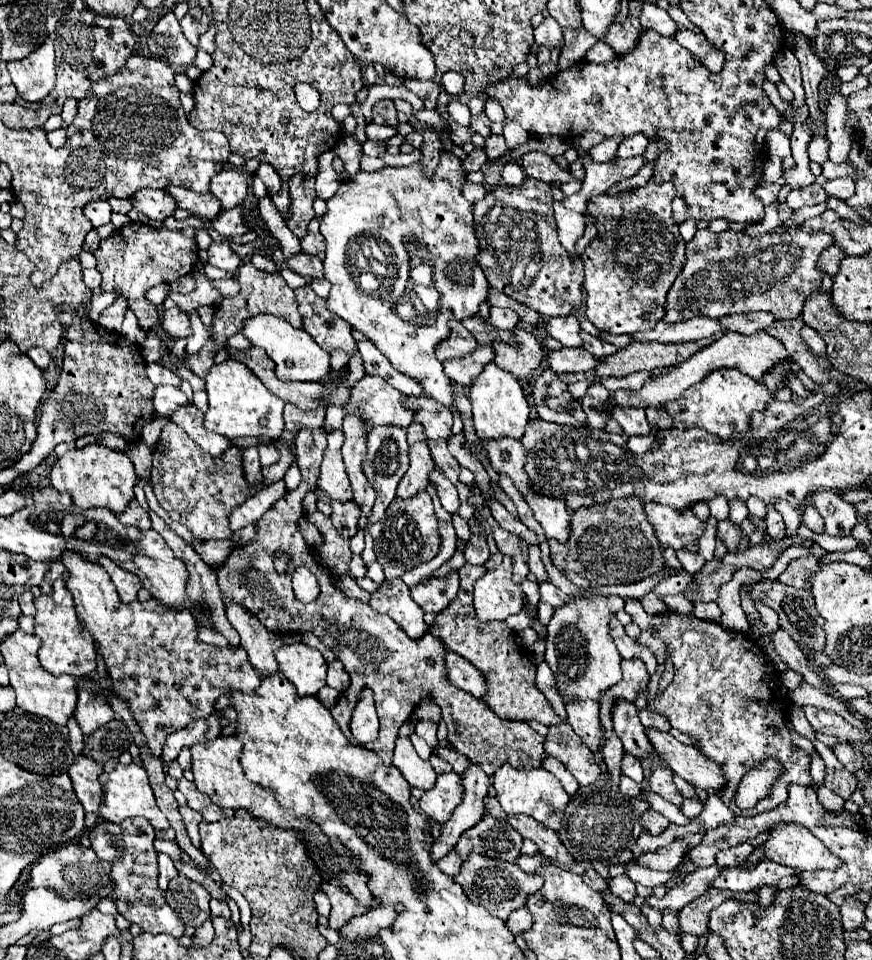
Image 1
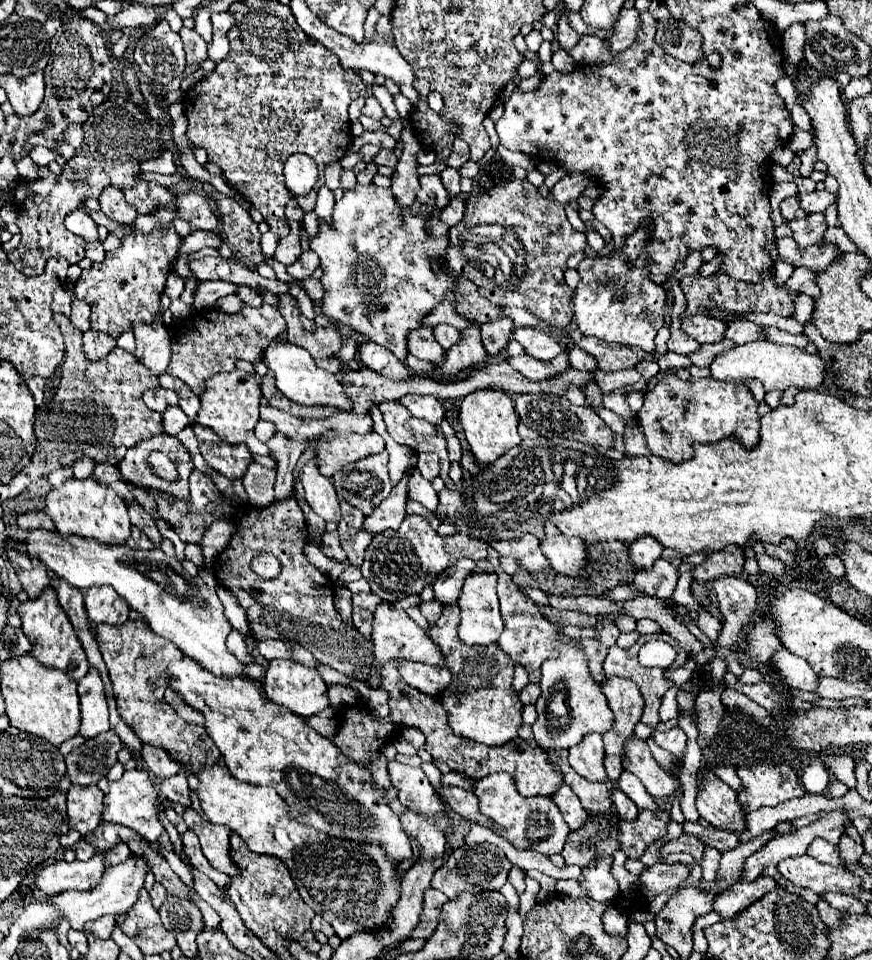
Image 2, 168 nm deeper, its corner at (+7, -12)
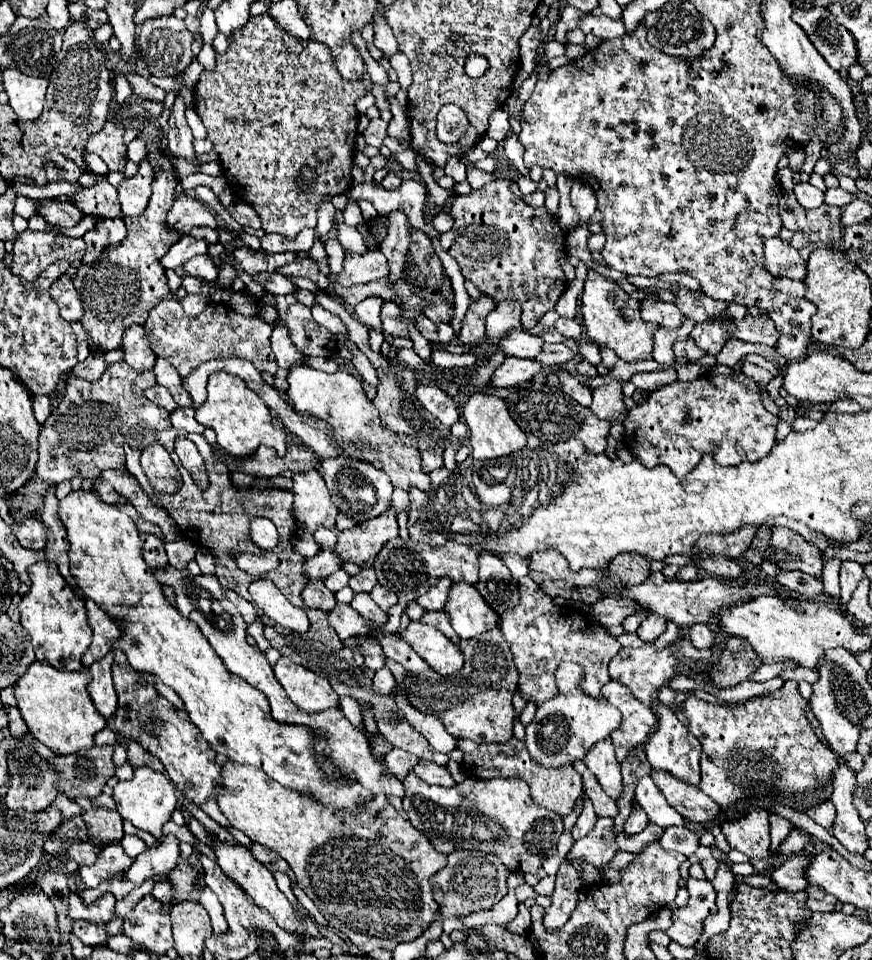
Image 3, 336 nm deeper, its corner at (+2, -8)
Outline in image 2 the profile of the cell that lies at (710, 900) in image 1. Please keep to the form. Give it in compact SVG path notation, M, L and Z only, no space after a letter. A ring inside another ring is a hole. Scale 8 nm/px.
M757 877L753 883L737 883L735 887L727 889L715 899L715 911L721 913L725 919L733 919L735 913L755 903L761 895L777 889L777 881L773 877Z

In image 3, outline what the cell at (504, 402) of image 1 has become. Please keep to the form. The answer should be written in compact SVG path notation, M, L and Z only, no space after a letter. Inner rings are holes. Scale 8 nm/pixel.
M474 393L464 405L462 415L470 429L470 445L472 445L474 459L496 459L496 457L520 451L526 445L526 435L512 419L508 411L508 403L502 397L488 395L488 393Z

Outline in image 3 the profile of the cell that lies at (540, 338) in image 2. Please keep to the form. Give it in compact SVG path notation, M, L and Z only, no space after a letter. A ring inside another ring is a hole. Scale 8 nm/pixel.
M514 329L506 337L502 337L500 347L506 351L506 355L534 359L542 351L544 341L538 335L530 335L524 329Z

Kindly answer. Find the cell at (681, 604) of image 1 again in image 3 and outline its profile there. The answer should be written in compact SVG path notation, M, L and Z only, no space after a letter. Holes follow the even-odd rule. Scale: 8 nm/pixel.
M560 663L556 669L558 695L538 705L532 723L526 727L526 747L530 755L544 767L560 767L570 765L576 759L584 759L586 751L600 739L610 737L618 723L622 721L622 713L608 703L606 699L596 699L582 691L582 667L578 663Z

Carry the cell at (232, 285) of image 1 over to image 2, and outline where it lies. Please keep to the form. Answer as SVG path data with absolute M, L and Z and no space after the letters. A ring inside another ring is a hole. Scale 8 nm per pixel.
M237 295L221 297L221 299L217 301L217 309L225 311L225 313L237 313L237 311L241 311L241 307L243 307L243 301L241 301Z

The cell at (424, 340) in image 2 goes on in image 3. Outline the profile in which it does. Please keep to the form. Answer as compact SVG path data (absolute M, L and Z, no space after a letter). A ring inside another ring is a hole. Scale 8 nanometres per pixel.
M386 301L386 303L382 305L382 315L380 315L380 317L382 317L382 331L384 331L386 335L410 339L406 319L402 317L402 309L400 309L396 303Z

